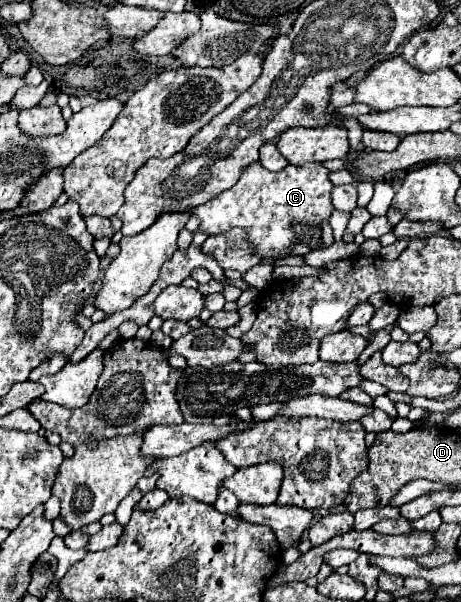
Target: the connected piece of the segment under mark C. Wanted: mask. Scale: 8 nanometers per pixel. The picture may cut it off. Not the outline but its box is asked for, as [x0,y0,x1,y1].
[194,161,334,257]

